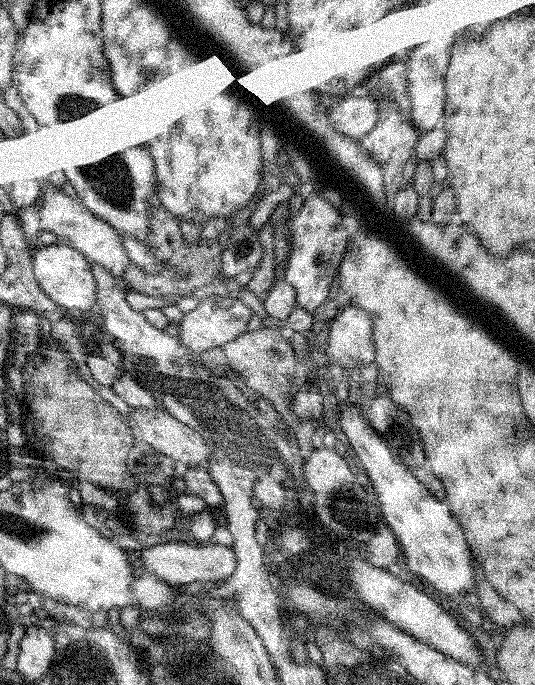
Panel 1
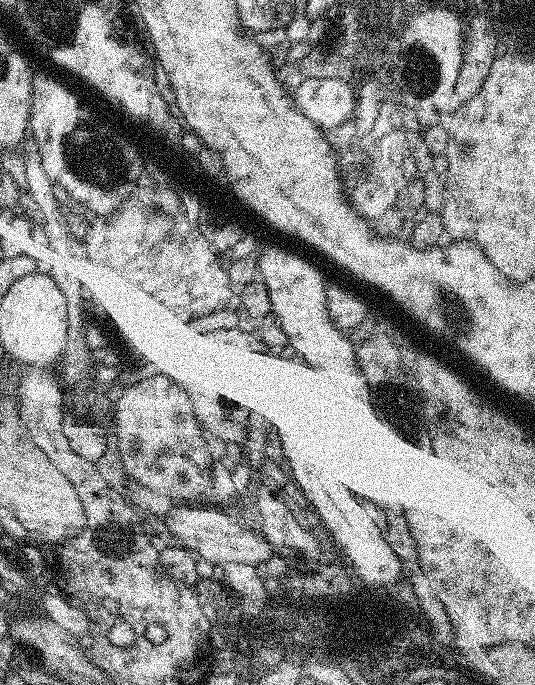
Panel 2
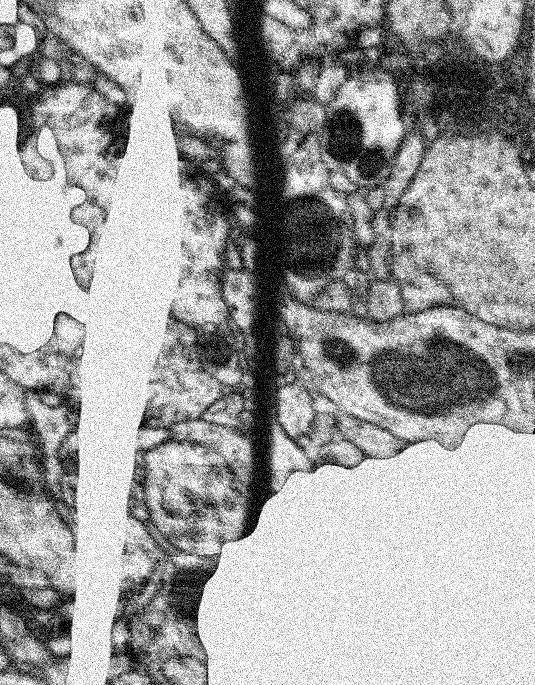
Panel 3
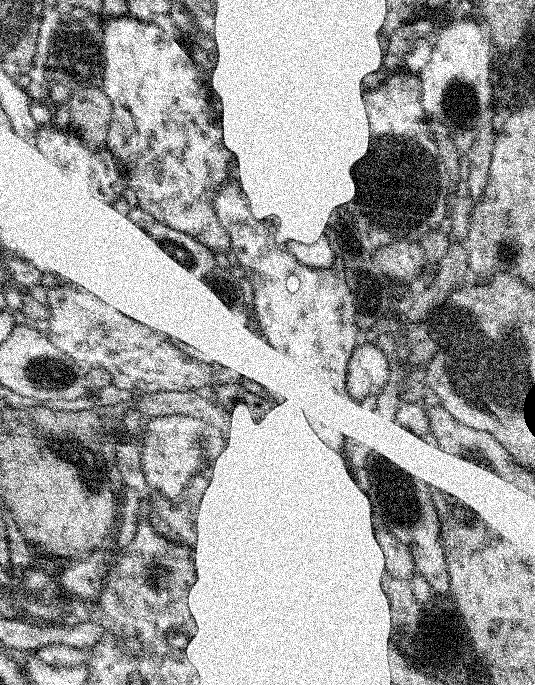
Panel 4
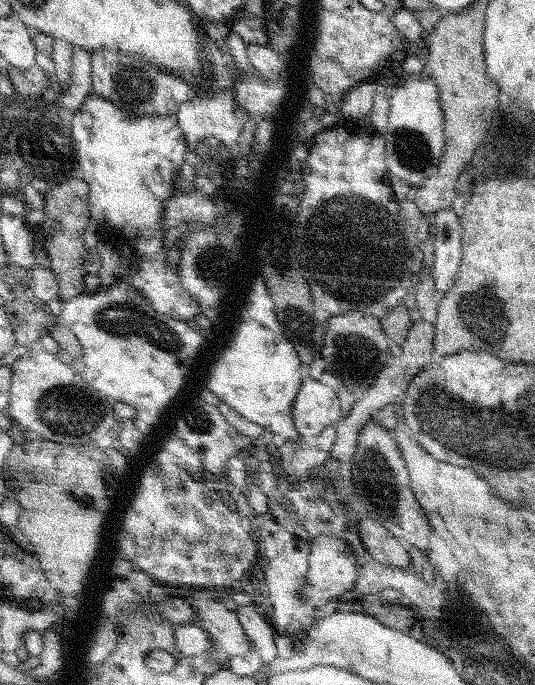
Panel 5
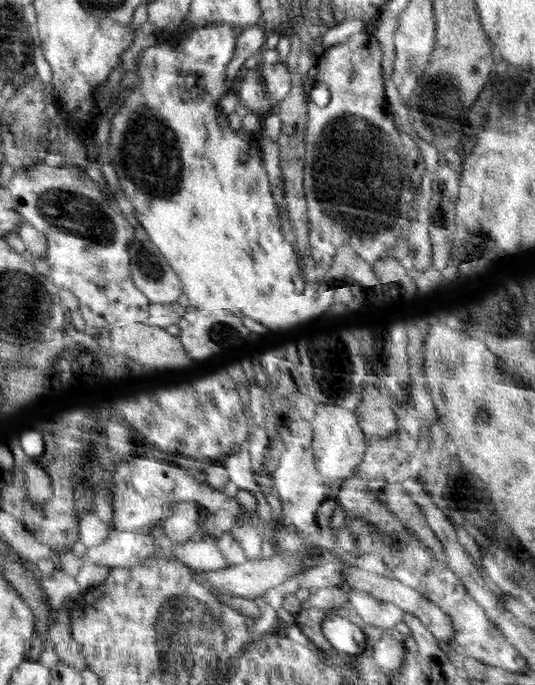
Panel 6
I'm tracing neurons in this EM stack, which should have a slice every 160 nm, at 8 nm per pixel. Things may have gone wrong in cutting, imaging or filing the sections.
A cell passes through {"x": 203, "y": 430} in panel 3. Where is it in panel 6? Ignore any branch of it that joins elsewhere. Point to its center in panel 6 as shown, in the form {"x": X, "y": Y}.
{"x": 149, "y": 345}

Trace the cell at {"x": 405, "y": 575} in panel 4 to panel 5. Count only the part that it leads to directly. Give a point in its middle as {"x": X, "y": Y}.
{"x": 382, "y": 547}

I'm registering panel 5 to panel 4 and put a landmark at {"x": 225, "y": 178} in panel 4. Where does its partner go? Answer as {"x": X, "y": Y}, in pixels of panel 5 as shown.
{"x": 217, "y": 261}

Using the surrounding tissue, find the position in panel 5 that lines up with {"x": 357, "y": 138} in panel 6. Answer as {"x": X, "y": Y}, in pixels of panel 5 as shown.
{"x": 356, "y": 218}

